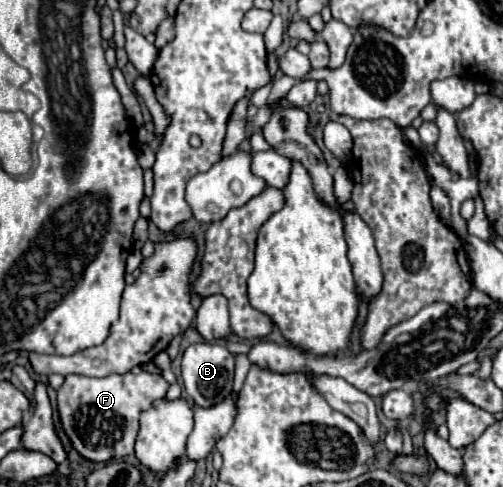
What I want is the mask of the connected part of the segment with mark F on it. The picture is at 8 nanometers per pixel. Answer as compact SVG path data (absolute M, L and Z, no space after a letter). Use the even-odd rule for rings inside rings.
M112 373L106 377L68 375L58 389L58 411L64 431L68 433L76 451L90 461L108 461L112 457L122 459L134 453L134 441L138 435L138 417L142 409L148 409L154 399L164 397L168 383L162 375L152 373Z

